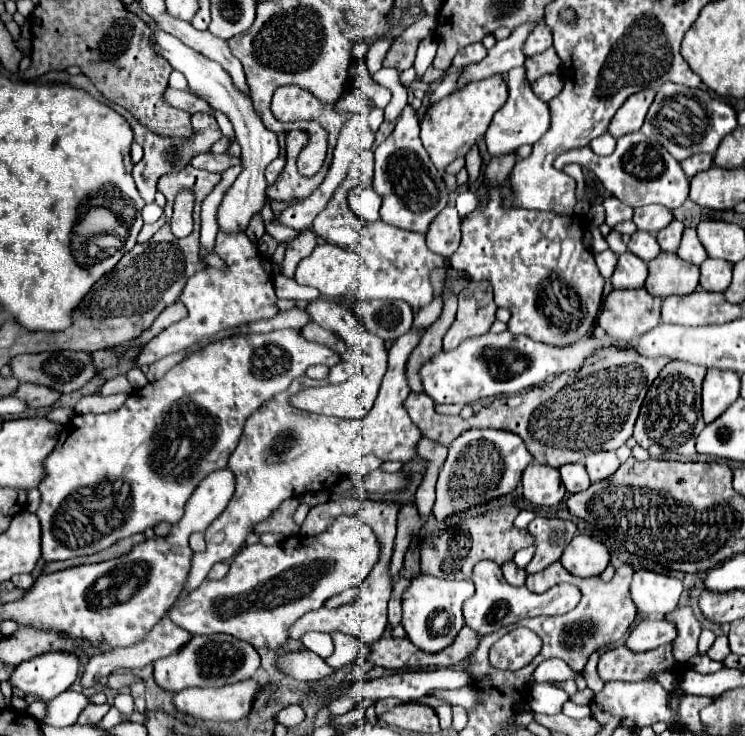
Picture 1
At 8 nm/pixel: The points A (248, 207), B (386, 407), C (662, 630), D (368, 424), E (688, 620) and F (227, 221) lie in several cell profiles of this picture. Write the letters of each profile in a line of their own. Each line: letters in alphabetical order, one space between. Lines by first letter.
A F
B D
C
E

